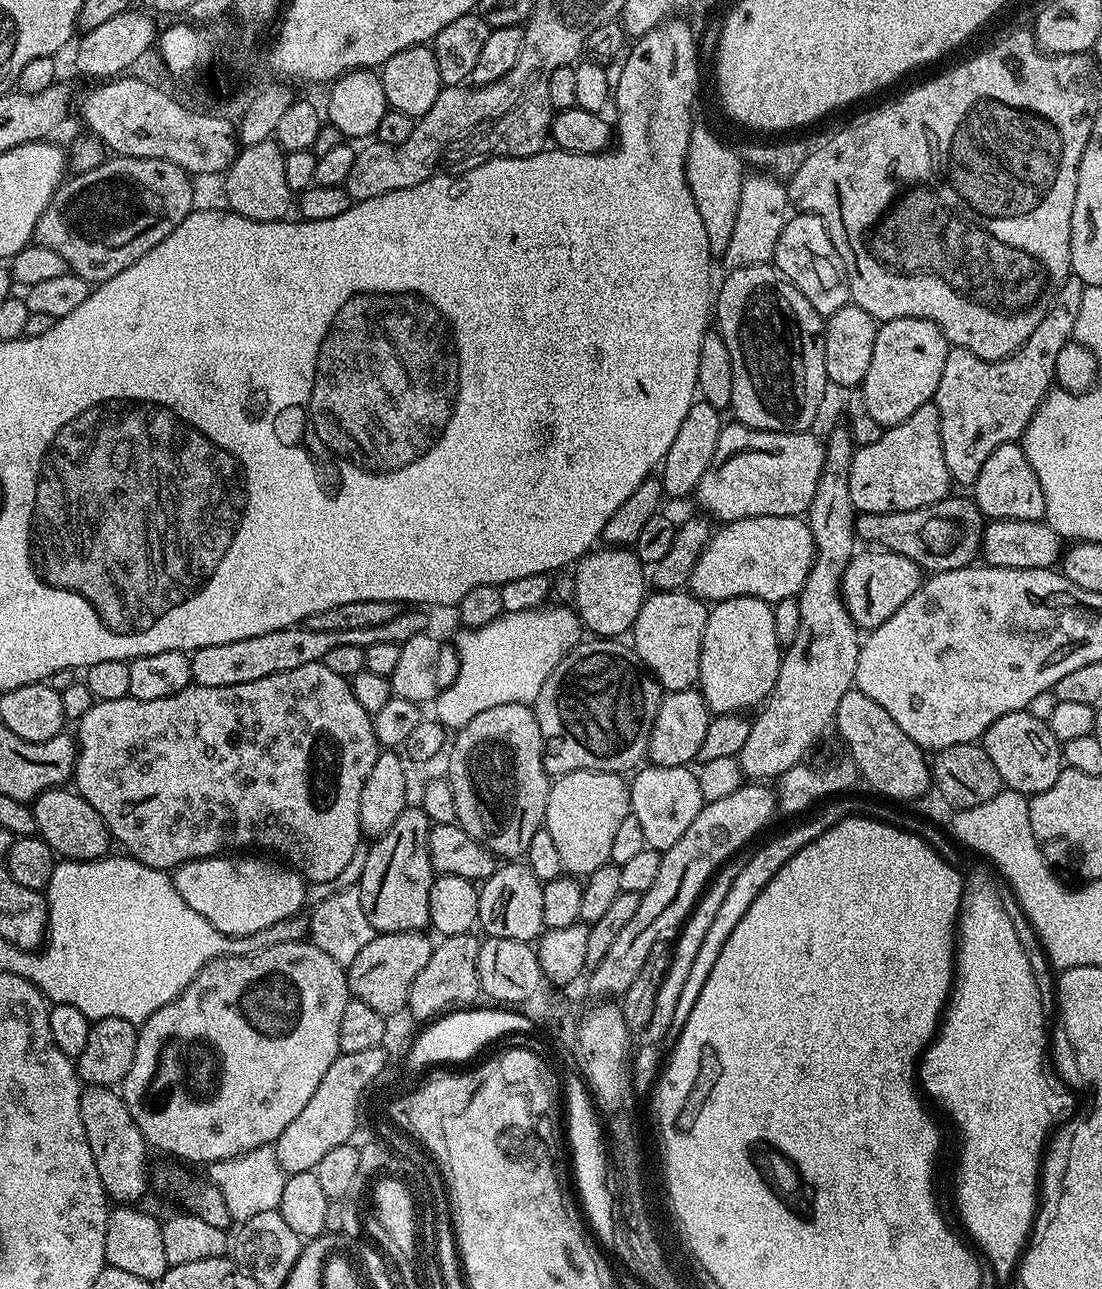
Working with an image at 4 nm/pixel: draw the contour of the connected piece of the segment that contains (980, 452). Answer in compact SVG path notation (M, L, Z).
M1069 276L1046 318L1038 322L1038 330L1034 330L1023 346L1004 360L983 360L965 348L949 347L934 403L940 419L942 458L946 458L946 470L953 485L975 484L978 470L982 470L986 458L990 458L998 446L1023 437L1032 415L1053 387L1055 359L1073 339L1085 287L1079 278Z

